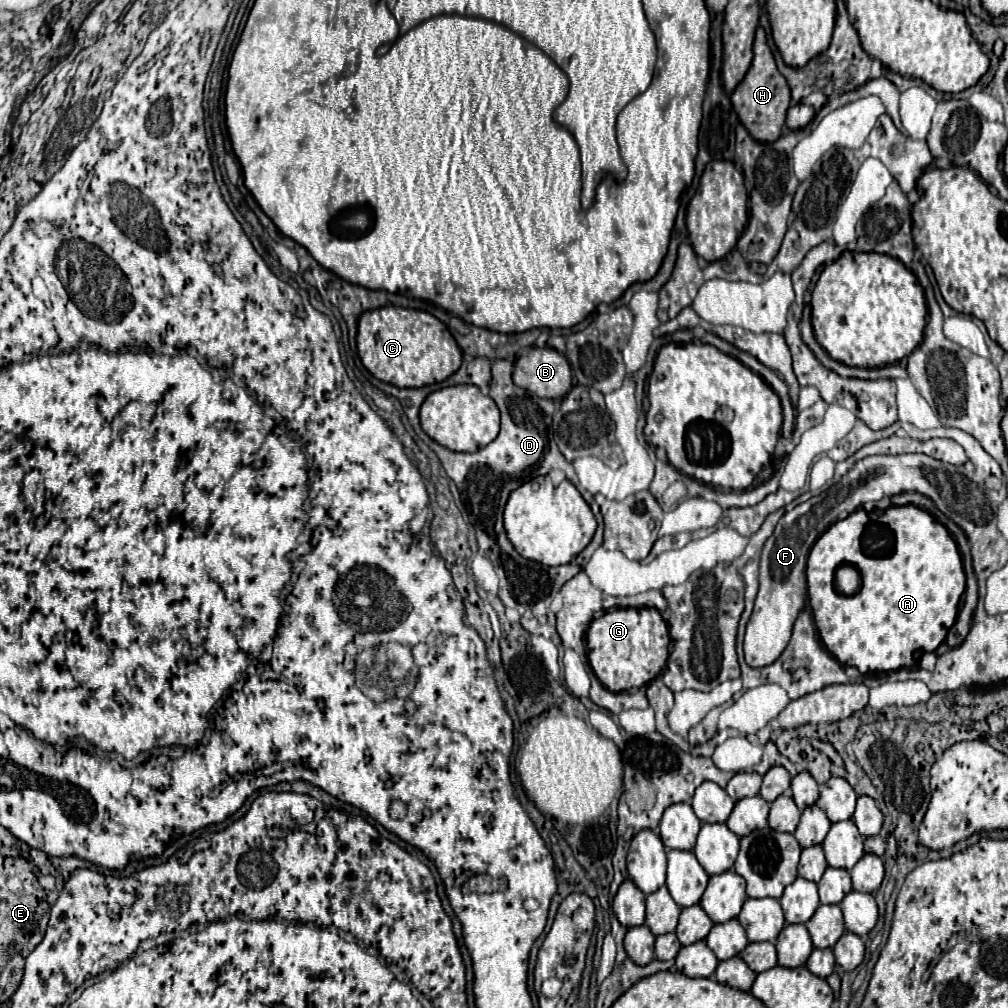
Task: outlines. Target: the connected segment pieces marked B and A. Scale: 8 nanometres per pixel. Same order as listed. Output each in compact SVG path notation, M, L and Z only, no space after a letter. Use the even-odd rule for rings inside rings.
M552 348L524 350L512 372L516 386L540 398L564 398L572 388L572 372L564 354Z
M912 504L890 506L880 514L874 510L870 514L856 510L848 518L832 524L810 550L806 578L814 624L824 646L844 666L856 666L862 674L912 668L916 664L916 650L930 648L930 652L934 652L944 642L950 626L956 620L960 596L964 594L966 586L956 542L932 514ZM842 564L852 564L858 568L858 572L862 572L860 592L852 596L844 596L834 590L834 572Z

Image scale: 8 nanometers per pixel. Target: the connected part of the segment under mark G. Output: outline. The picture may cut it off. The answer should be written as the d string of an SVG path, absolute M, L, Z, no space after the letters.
M616 608L594 618L586 632L588 660L596 678L610 692L640 688L654 680L668 660L668 626L656 608Z

